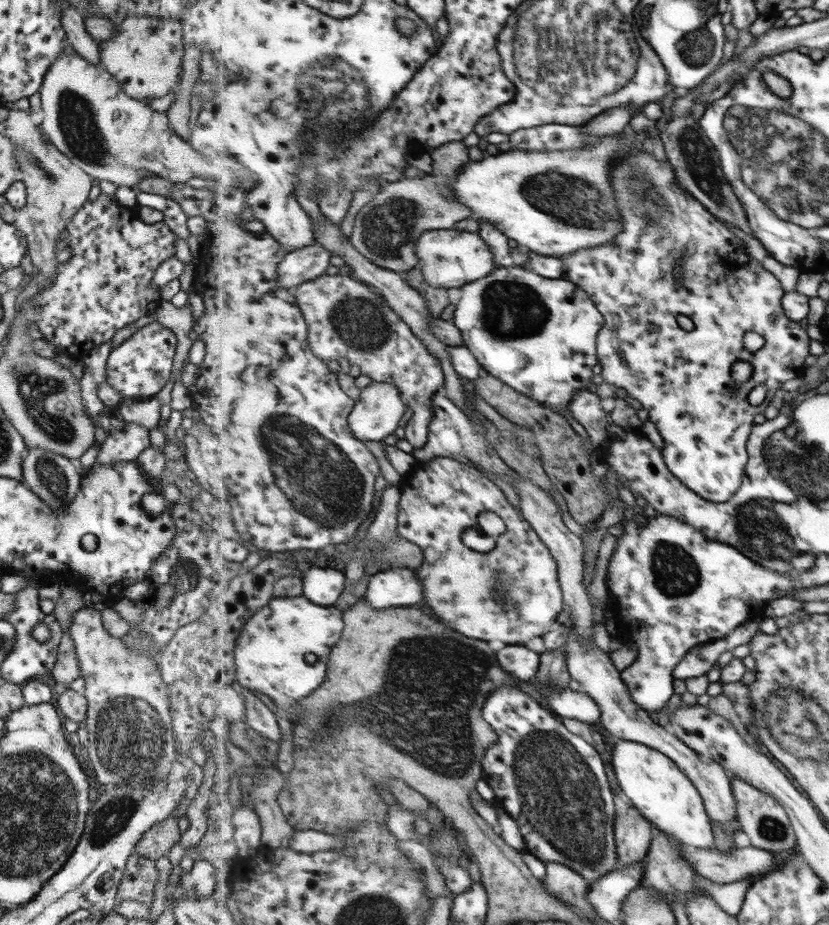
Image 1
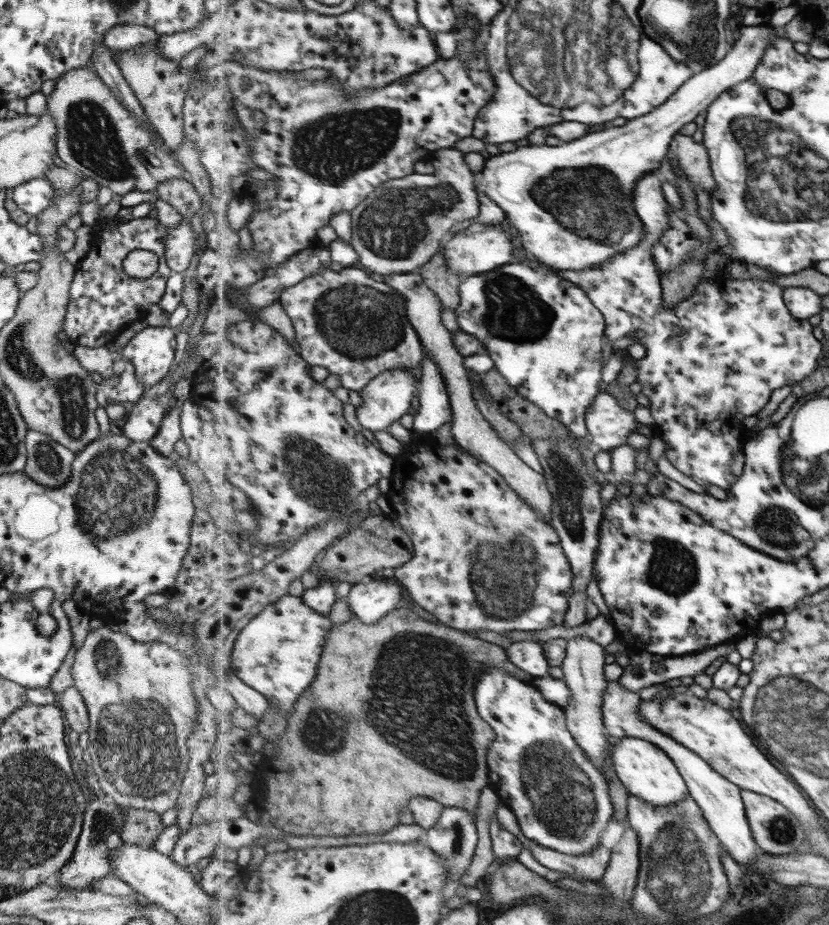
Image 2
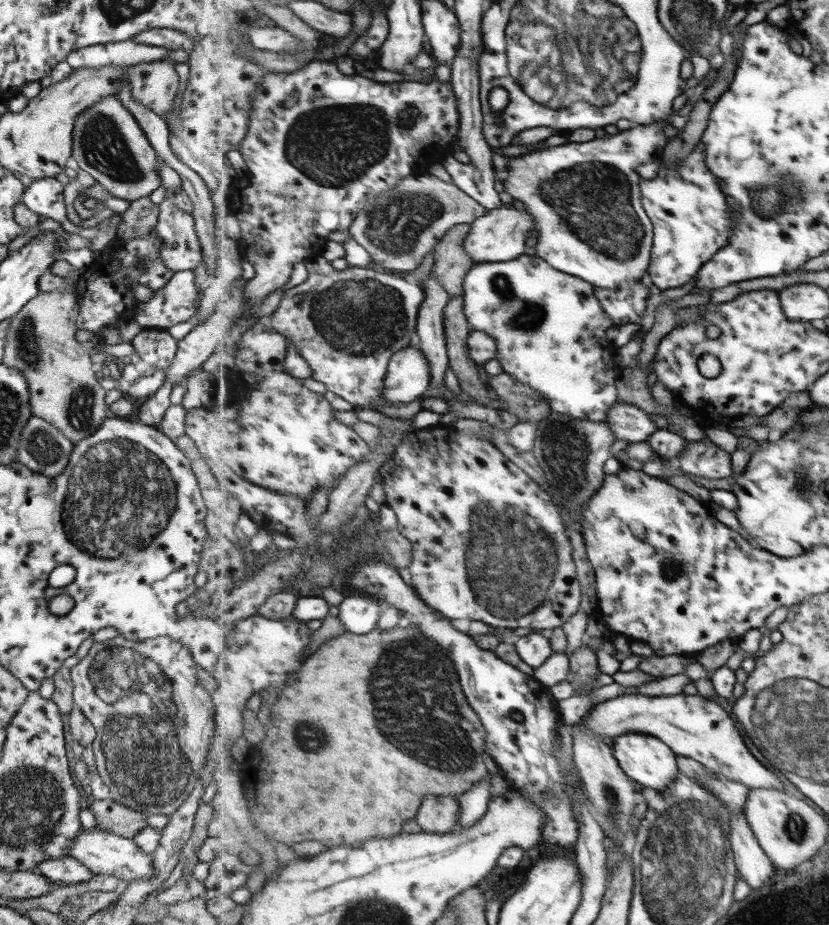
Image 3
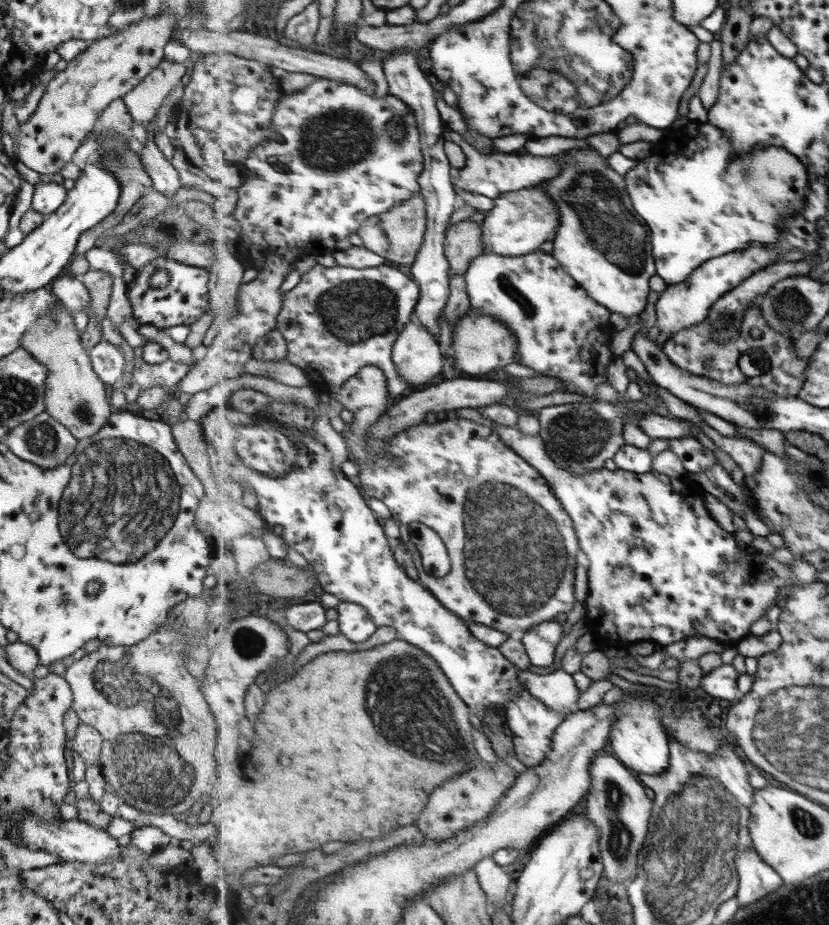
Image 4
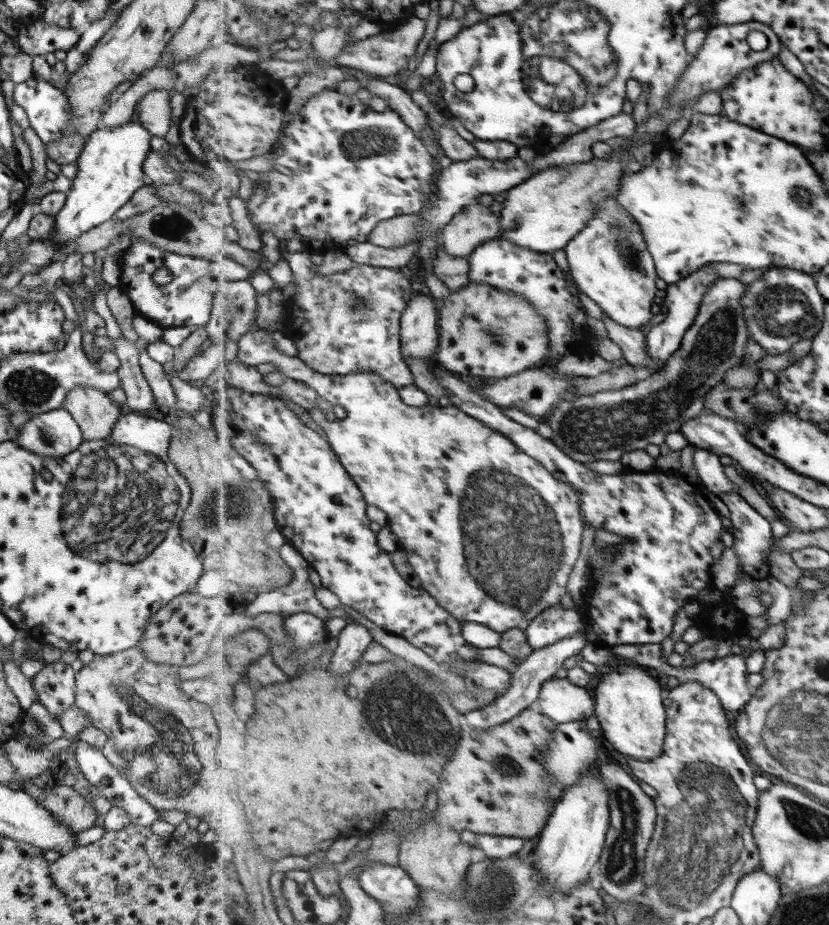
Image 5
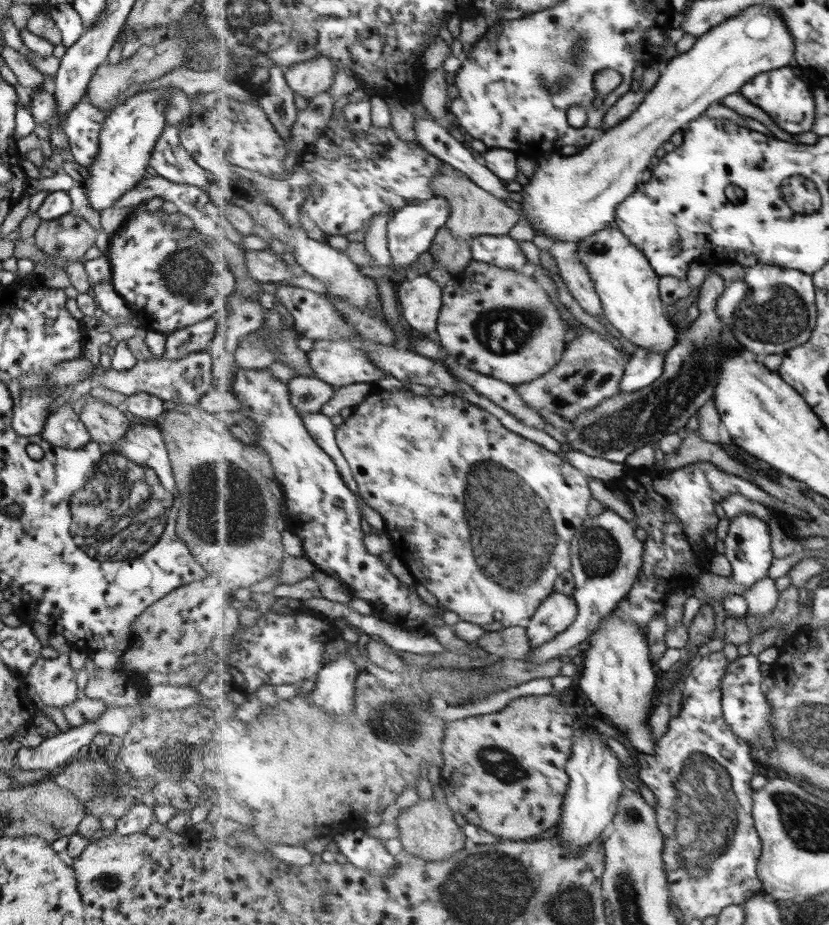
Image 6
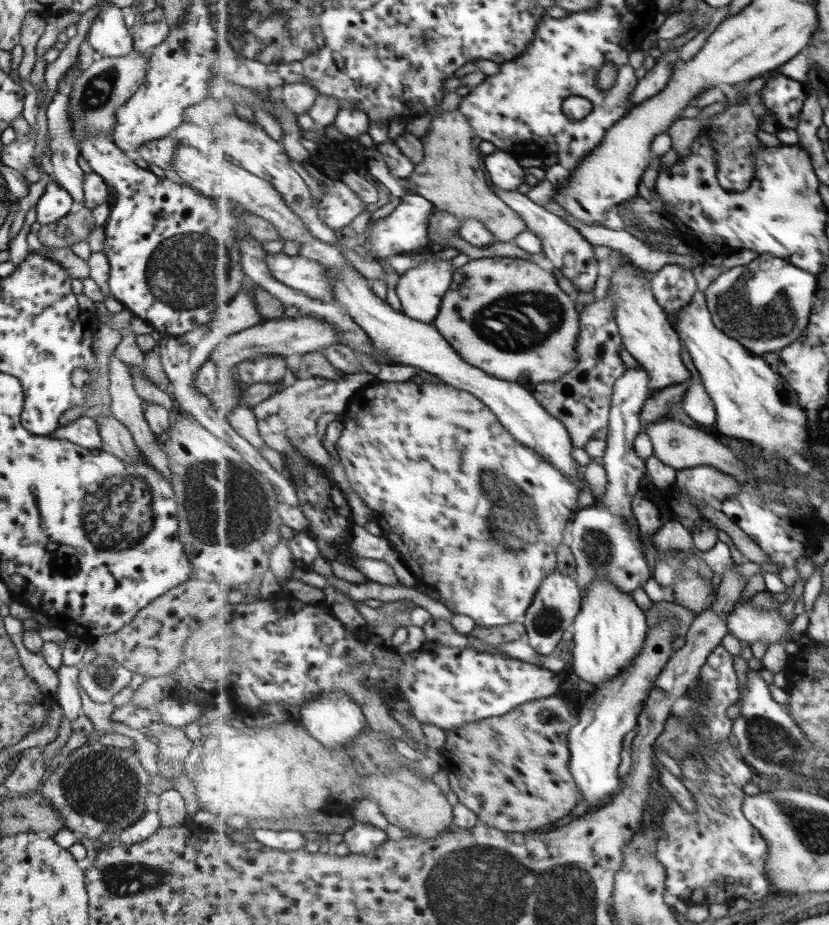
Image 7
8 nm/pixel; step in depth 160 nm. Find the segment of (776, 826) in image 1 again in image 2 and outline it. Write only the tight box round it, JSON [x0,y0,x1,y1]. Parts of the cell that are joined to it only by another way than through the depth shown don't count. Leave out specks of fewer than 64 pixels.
[742,789,806,855]

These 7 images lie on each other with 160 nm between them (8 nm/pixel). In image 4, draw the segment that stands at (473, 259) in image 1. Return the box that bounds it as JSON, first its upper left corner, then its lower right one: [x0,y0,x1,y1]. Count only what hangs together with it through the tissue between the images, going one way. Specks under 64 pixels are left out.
[481,187,559,257]

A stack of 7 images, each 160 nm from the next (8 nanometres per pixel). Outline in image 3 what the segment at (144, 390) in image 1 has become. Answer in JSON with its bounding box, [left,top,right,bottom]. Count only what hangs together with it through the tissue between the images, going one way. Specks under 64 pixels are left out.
[130,329,176,368]

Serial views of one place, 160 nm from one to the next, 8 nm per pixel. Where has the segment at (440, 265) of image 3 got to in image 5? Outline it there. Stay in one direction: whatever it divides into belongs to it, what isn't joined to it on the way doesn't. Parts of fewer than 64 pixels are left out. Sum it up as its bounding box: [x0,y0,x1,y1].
[441,201,501,258]

